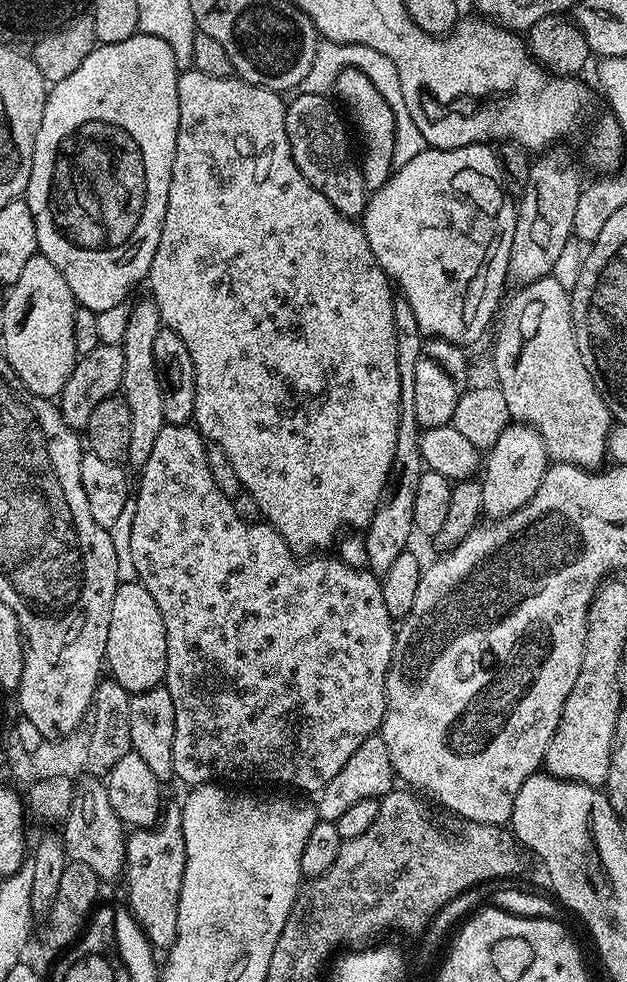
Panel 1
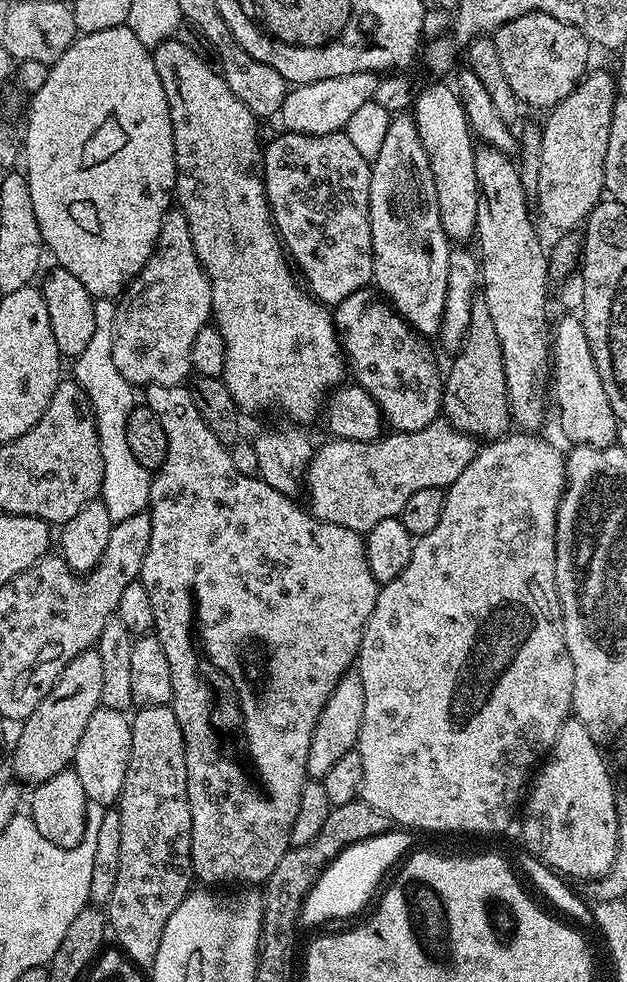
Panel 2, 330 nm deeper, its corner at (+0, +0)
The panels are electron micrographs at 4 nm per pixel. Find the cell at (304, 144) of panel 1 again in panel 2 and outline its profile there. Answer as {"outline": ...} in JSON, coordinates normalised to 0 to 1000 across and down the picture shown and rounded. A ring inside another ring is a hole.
{"outline":[[[448,133],[448,138],[440,138],[434,144],[426,144],[418,155],[421,169],[421,188],[424,189],[424,202],[434,215],[434,225],[440,231],[440,237],[447,239],[447,246],[453,249],[455,258],[463,262],[470,276],[482,282],[482,288],[512,310],[534,312],[558,303],[574,293],[589,292],[595,288],[593,283],[593,239],[590,238],[590,177],[593,168],[589,163],[571,157],[565,145],[558,145],[553,133],[528,134],[512,138],[490,138],[480,134]]]}

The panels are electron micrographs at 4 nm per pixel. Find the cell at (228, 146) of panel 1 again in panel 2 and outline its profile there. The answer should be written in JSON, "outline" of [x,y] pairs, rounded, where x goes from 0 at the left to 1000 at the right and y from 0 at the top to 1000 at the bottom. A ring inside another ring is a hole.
{"outline":[[[284,39],[260,41],[250,49],[241,50],[246,59],[246,67],[252,71],[252,79],[258,79],[258,92],[265,92],[265,104],[271,108],[271,124],[278,136],[278,157],[281,158],[281,195],[279,207],[297,218],[297,226],[303,226],[303,242],[309,246],[309,255],[316,259],[321,271],[332,280],[335,287],[335,299],[338,300],[338,320],[341,333],[354,340],[354,348],[360,348],[360,373],[357,374],[356,389],[367,397],[378,416],[384,421],[415,420],[419,415],[442,415],[455,420],[466,430],[478,428],[498,428],[514,420],[514,412],[520,404],[536,397],[552,387],[552,364],[547,354],[542,353],[542,344],[536,340],[536,327],[525,311],[512,310],[483,288],[475,284],[461,262],[456,260],[453,249],[447,246],[447,239],[440,237],[440,231],[434,225],[434,215],[424,202],[424,189],[421,188],[421,169],[418,166],[418,143],[415,147],[415,134],[408,131],[411,120],[367,92],[367,88],[357,82],[356,76],[340,66],[330,65],[303,47],[297,47]]]}

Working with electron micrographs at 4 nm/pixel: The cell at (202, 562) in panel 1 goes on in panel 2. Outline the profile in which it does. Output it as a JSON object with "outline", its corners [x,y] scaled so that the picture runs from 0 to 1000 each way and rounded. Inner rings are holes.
{"outline":[[[238,391],[228,396],[228,410],[239,416],[246,418],[246,422],[252,422],[252,430],[258,430],[258,438],[265,438],[265,470],[258,470],[255,477],[247,478],[242,486],[242,494],[239,495],[239,507],[236,508],[236,516],[233,518],[239,527],[239,556],[233,560],[233,568],[226,572],[226,580],[223,581],[222,594],[233,597],[233,605],[239,605],[239,617],[246,617],[246,646],[258,654],[258,662],[265,662],[265,671],[271,673],[271,690],[278,695],[278,703],[274,704],[274,715],[271,720],[281,725],[284,731],[284,739],[290,739],[290,752],[293,753],[293,763],[297,764],[297,792],[300,793],[300,812],[303,813],[303,829],[306,830],[306,886],[314,897],[327,896],[327,901],[351,902],[344,900],[370,900],[364,902],[415,902],[431,894],[431,890],[437,890],[437,882],[443,882],[443,878],[450,878],[450,874],[466,863],[463,857],[463,841],[469,841],[469,833],[475,830],[475,817],[482,817],[482,804],[488,795],[493,793],[488,784],[488,776],[483,774],[488,765],[486,752],[498,748],[498,740],[507,735],[507,727],[514,727],[514,719],[520,719],[520,715],[526,711],[526,707],[533,703],[533,699],[539,699],[539,695],[545,690],[545,686],[557,683],[569,675],[574,667],[574,655],[577,654],[577,646],[581,645],[581,634],[590,629],[590,625],[596,625],[596,613],[603,596],[596,585],[590,585],[590,572],[584,566],[584,556],[581,555],[581,546],[565,540],[552,540],[552,536],[533,536],[526,532],[510,530],[506,525],[499,525],[490,516],[470,513],[472,509],[464,505],[456,505],[443,499],[437,499],[435,495],[427,495],[415,485],[394,485],[384,483],[373,476],[368,459],[348,446],[341,446],[341,442],[335,438],[335,434],[329,434],[329,430],[321,426],[316,413],[309,413],[309,405],[305,398],[298,394],[279,391],[278,393],[252,393],[250,391]],[[230,399],[230,403],[228,403]],[[432,721],[447,721],[447,730],[432,729],[427,724]],[[440,745],[440,754],[447,759],[434,758],[434,748]],[[410,900],[410,901],[408,901]]]}

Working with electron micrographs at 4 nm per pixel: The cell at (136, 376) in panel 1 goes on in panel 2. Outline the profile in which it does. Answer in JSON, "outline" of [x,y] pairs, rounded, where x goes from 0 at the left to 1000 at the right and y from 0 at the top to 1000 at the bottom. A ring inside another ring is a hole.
{"outline":[[[285,210],[268,213],[252,234],[252,246],[226,275],[185,310],[179,340],[179,371],[214,393],[292,392],[306,379],[303,352],[338,320],[335,287],[303,242],[303,226]]]}

